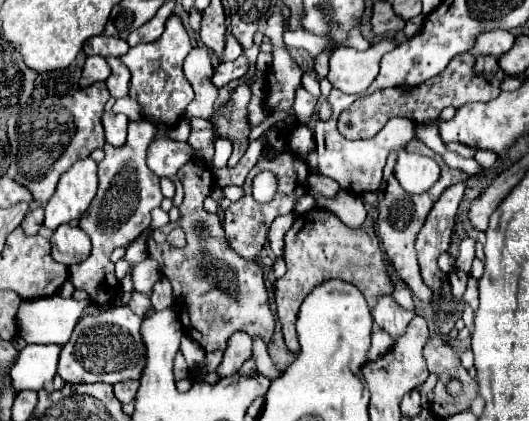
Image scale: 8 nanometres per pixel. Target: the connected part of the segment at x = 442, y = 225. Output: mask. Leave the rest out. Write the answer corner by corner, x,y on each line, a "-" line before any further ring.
454,184
450,188
446,188
442,192
442,196
436,200
436,204
432,206
420,234
418,234
418,240
416,240
416,252
418,252
418,264
420,264
420,272
422,272
422,280
424,284
432,290
432,302
436,302
438,306
442,304
442,282
446,282
446,274
438,268
436,260
440,254
444,254
450,246
450,236
452,236
452,228
454,228
454,222
456,222
456,212
458,212
458,204
464,196
464,190
466,190
466,184

